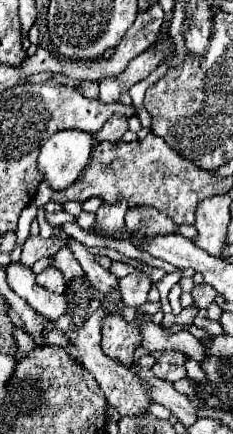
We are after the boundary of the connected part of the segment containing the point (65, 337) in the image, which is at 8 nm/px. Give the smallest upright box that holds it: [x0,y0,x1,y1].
[44,308,152,416]

